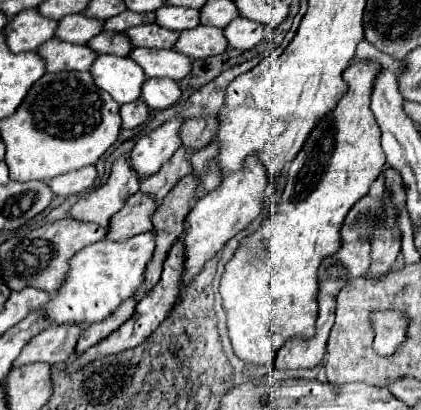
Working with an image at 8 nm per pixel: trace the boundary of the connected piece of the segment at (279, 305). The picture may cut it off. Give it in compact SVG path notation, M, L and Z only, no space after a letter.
M357 60L345 70L347 92L341 102L317 122L309 140L305 140L301 152L293 158L287 172L287 186L281 196L281 206L271 222L263 222L261 228L245 238L233 258L227 262L225 274L221 276L219 294L223 298L223 308L227 312L227 330L233 350L239 358L253 364L273 364L277 350L291 338L303 336L311 338L317 322L317 268L321 258L331 256L341 246L339 228L349 212L349 208L369 192L371 184L385 166L385 154L381 152L381 128L377 128L375 116L371 112L371 92L381 66L377 60Z

